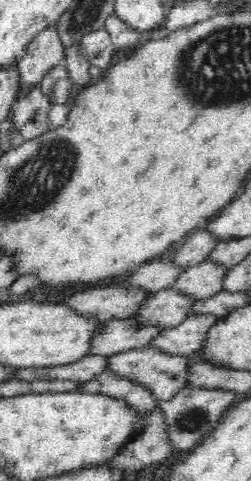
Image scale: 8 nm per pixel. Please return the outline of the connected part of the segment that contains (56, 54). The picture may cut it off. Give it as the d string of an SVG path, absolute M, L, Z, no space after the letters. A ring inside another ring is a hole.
M46 28L35 37L27 47L25 56L18 60L16 98L27 94L32 88L39 86L41 79L49 70L63 61L61 41L55 35L55 28Z

